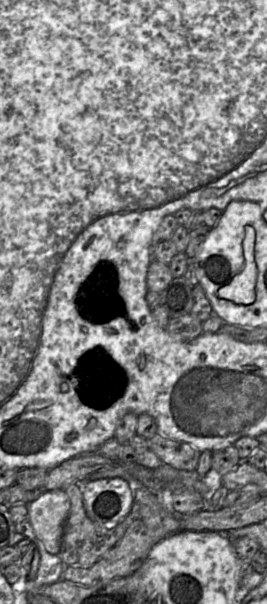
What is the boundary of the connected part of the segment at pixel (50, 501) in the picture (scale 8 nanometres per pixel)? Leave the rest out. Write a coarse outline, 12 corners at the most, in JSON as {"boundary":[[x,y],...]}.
{"boundary":[[65,489],[48,490],[28,504],[36,539],[59,555],[70,510]]}

